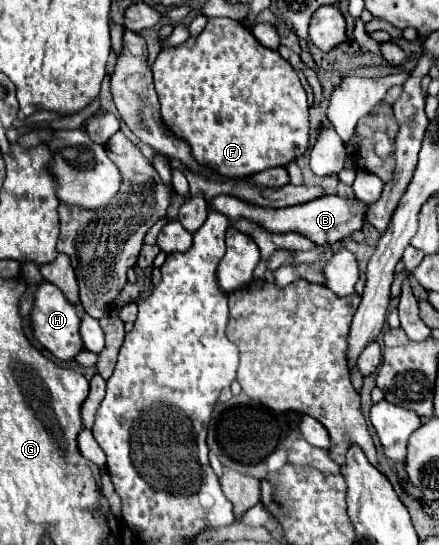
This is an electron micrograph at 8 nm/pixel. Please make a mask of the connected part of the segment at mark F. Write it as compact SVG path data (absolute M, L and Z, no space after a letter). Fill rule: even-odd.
M210 17L198 37L174 49L162 49L152 65L154 87L162 105L162 119L174 135L184 139L198 163L220 175L238 179L272 167L286 167L308 151L308 101L292 65L272 49L262 47L240 21Z

